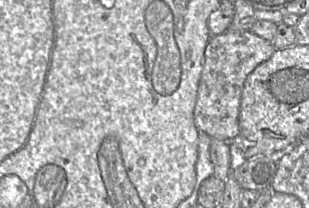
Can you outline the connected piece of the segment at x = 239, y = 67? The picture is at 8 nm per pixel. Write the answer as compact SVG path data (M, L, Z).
M226 31L213 35L204 52L203 69L194 108L194 123L211 138L231 141L239 133L241 94L247 76L268 60L276 48L250 31Z

